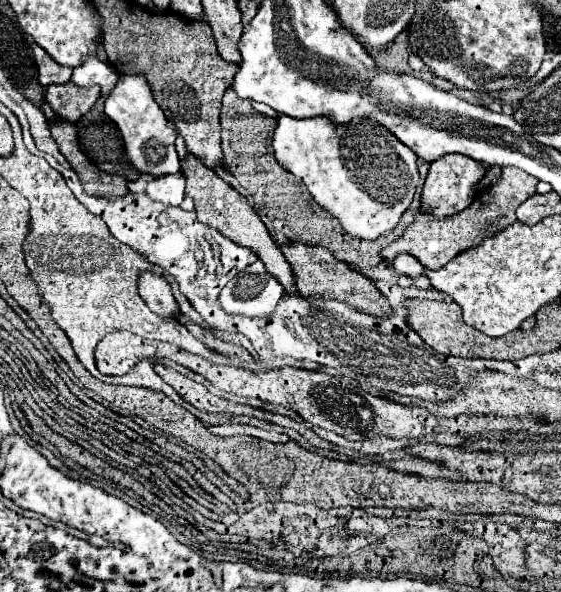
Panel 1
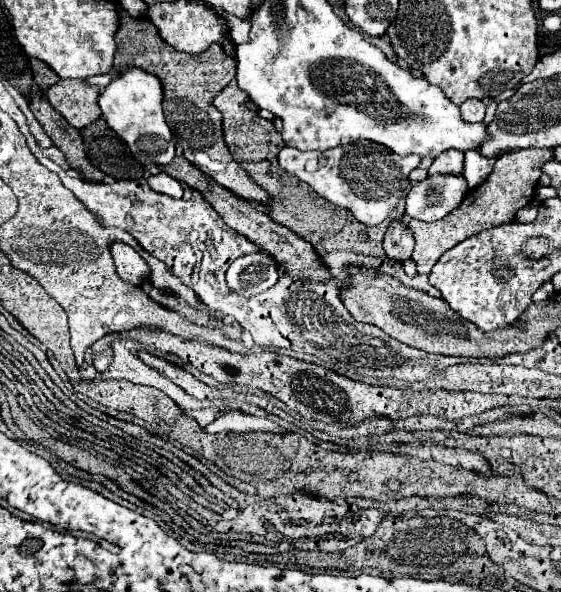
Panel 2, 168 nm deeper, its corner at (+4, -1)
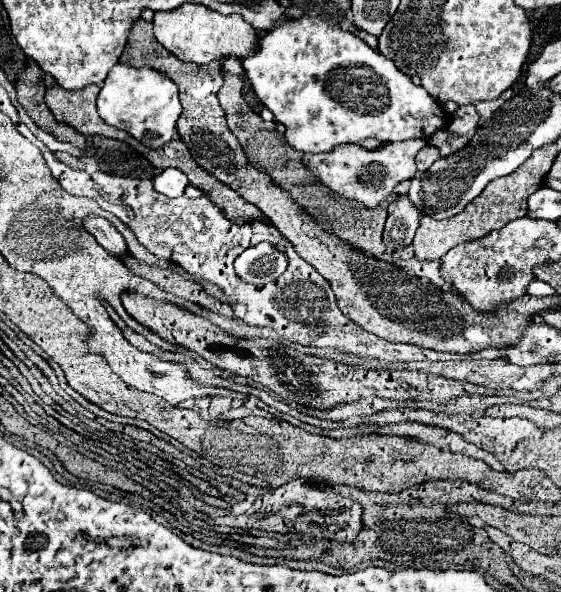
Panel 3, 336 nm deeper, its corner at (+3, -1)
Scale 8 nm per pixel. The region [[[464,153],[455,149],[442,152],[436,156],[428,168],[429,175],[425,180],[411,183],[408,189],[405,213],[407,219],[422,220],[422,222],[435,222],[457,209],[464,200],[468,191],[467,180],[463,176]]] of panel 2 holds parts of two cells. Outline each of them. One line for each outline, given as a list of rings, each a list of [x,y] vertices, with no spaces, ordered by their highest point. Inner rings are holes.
[[[455,149],[442,152],[436,156],[428,168],[429,175],[457,175],[463,173],[464,170],[464,153]]]
[[[462,173],[457,175],[428,175],[425,180],[411,183],[408,189],[405,213],[407,219],[422,220],[422,222],[435,222],[457,209],[464,200],[468,191],[467,180]]]

